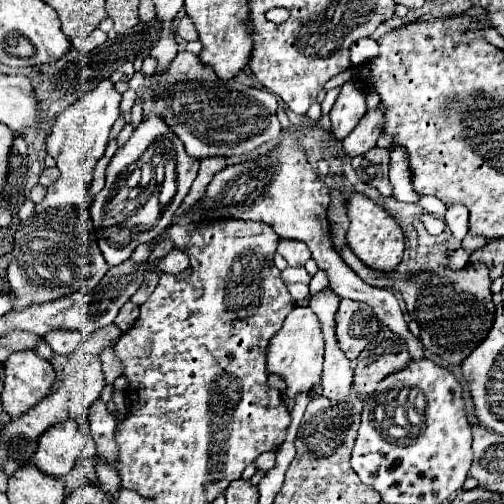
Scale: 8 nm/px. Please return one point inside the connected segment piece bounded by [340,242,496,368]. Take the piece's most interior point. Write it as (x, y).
(454, 309)

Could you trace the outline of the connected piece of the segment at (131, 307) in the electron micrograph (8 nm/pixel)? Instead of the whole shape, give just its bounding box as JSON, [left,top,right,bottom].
[114,301,139,331]

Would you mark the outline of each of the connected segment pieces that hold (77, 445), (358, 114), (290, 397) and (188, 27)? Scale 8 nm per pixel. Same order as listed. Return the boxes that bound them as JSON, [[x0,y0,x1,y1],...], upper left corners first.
[[32,420,86,478],[330,82,366,140],[268,308,324,410],[176,16,198,42]]

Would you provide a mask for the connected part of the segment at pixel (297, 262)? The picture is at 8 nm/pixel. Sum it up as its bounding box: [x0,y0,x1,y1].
[278,240,310,266]

